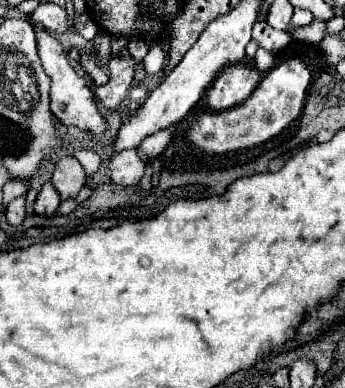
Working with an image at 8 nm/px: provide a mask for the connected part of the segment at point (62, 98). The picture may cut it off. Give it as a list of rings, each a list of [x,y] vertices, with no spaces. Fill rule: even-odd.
[[[27,17],[27,21],[31,23],[33,31],[35,31],[35,39],[37,39],[37,51],[43,63],[45,73],[51,77],[51,89],[49,89],[49,97],[51,97],[51,111],[53,115],[63,123],[63,125],[75,125],[79,129],[87,129],[91,133],[103,133],[107,129],[105,121],[101,119],[95,101],[91,99],[91,91],[85,83],[85,79],[69,65],[67,61],[67,53],[63,51],[61,43],[47,33],[47,29],[41,23],[35,23],[31,17]]]

